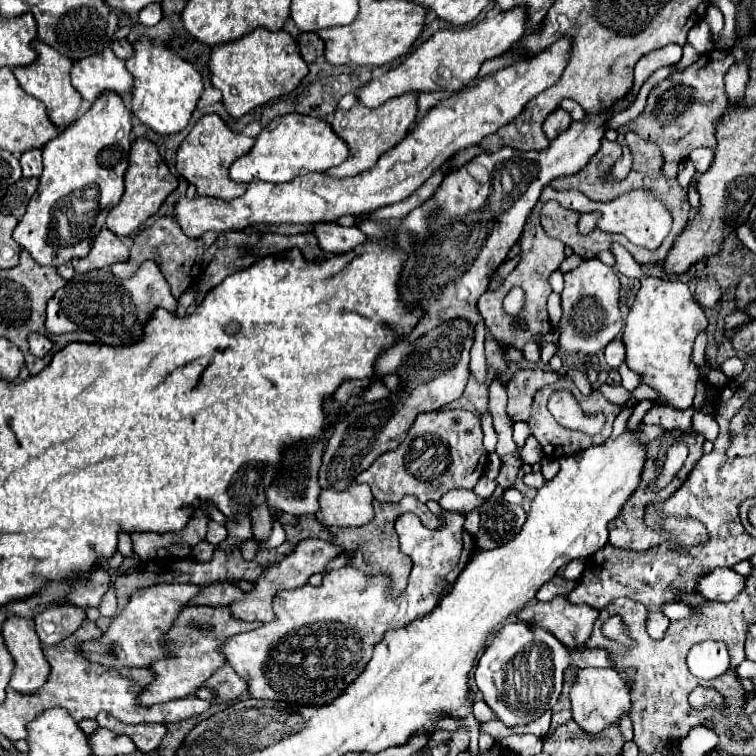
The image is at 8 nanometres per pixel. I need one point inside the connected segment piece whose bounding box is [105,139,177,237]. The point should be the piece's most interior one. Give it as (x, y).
(148, 181)

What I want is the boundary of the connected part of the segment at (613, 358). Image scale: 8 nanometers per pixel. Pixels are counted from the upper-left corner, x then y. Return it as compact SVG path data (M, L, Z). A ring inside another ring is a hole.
M613 339L607 347L605 347L605 361L611 369L617 369L623 361L625 361L625 345L621 339Z

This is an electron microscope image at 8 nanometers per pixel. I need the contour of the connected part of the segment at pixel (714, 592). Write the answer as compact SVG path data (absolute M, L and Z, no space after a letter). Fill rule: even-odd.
M723 567L713 569L699 579L699 595L711 601L731 601L745 587L745 577Z

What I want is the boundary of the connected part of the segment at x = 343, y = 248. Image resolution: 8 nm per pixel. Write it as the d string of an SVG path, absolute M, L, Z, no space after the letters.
M317 223L315 237L319 239L321 249L333 255L351 253L355 247L367 241L367 235L361 233L357 227L339 227L335 223Z

